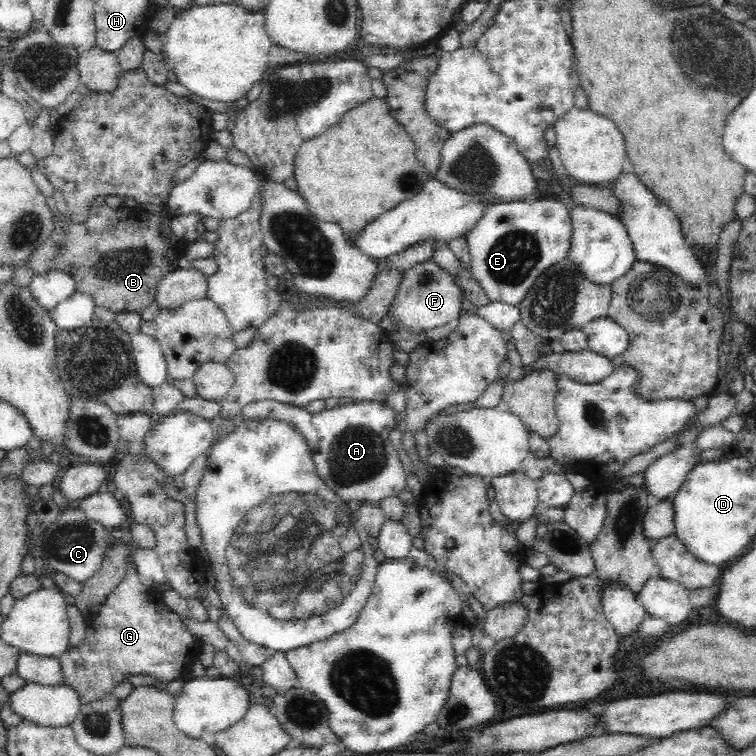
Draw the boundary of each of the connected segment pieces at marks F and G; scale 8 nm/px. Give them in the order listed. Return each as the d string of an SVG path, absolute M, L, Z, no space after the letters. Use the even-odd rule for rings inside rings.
M434 261L420 262L404 271L404 278L396 290L388 316L395 321L396 329L409 328L414 333L432 330L459 318L462 308L462 291L444 267Z
M132 568L128 576L116 585L96 612L96 618L87 626L86 639L81 646L65 651L58 660L64 675L64 684L70 685L79 693L80 704L94 700L112 692L119 682L126 681L132 675L148 675L168 684L183 678L198 658L201 642L188 632L185 624L162 601L144 602L144 583L138 578L137 568Z

